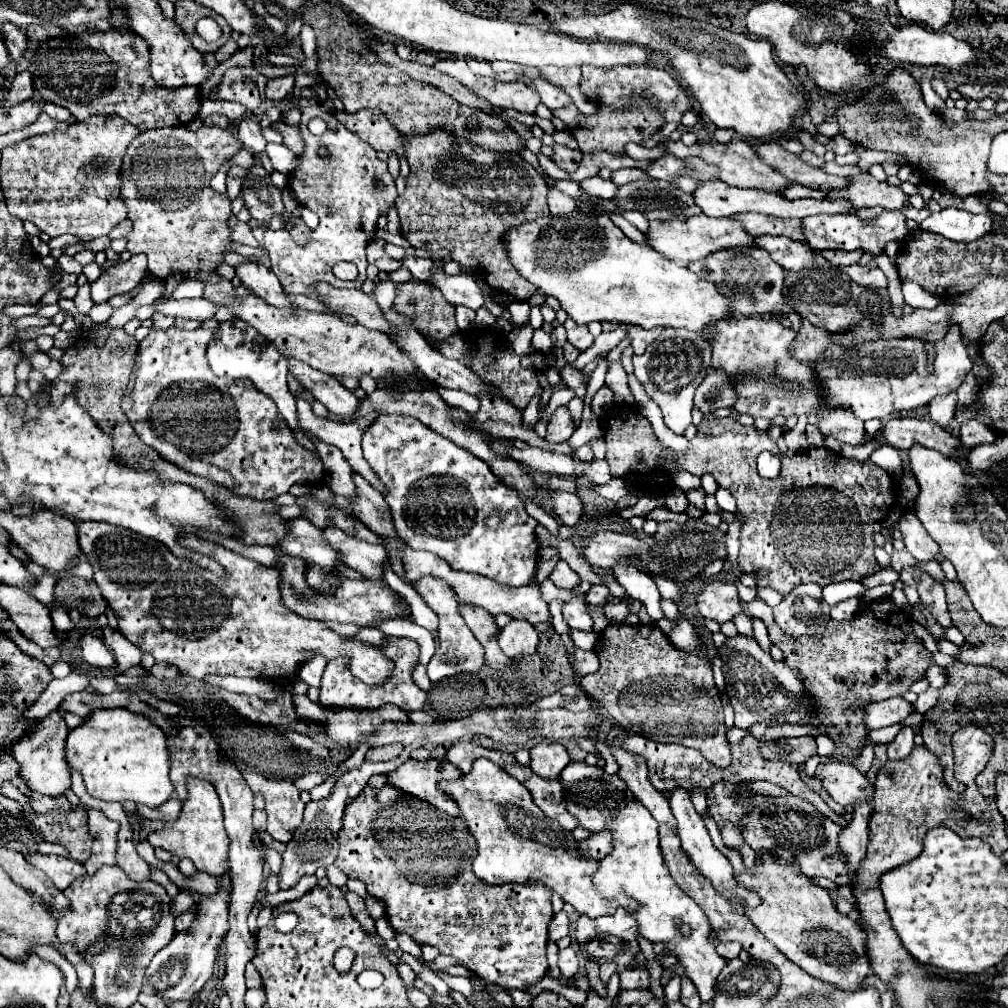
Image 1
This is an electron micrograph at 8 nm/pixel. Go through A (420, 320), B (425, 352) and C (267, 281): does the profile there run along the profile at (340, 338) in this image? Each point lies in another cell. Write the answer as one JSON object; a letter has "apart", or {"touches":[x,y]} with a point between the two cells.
{"A":"apart","B":{"touches":[401,351]},"C":{"touches":[270,302]}}

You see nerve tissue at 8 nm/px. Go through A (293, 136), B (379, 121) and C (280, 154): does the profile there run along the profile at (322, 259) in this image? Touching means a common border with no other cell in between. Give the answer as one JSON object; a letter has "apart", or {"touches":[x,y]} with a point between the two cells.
{"A":{"touches":[302,140]},"B":{"touches":[353,132]},"C":{"touches":[294,166]}}

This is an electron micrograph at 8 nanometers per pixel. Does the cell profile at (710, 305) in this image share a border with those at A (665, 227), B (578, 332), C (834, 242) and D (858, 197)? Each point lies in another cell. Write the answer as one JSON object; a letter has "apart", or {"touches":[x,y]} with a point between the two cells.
{"A":{"touches":[664,256]},"B":{"touches":[577,321]},"C":"apart","D":"apart"}

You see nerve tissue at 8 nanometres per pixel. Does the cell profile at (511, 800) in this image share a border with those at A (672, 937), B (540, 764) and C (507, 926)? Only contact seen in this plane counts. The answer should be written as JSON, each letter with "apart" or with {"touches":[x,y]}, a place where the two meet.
{"A":{"touches":[616,896]},"B":"apart","C":{"touches":[480,878]}}

